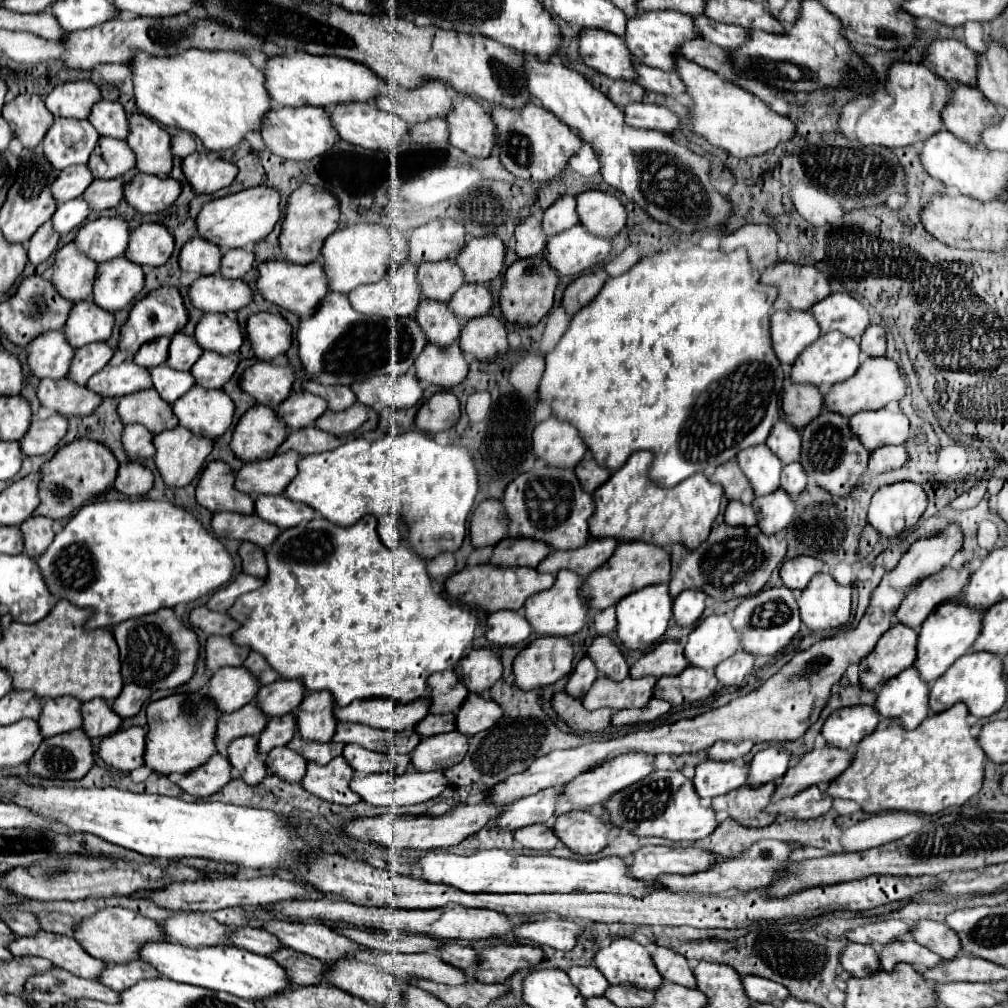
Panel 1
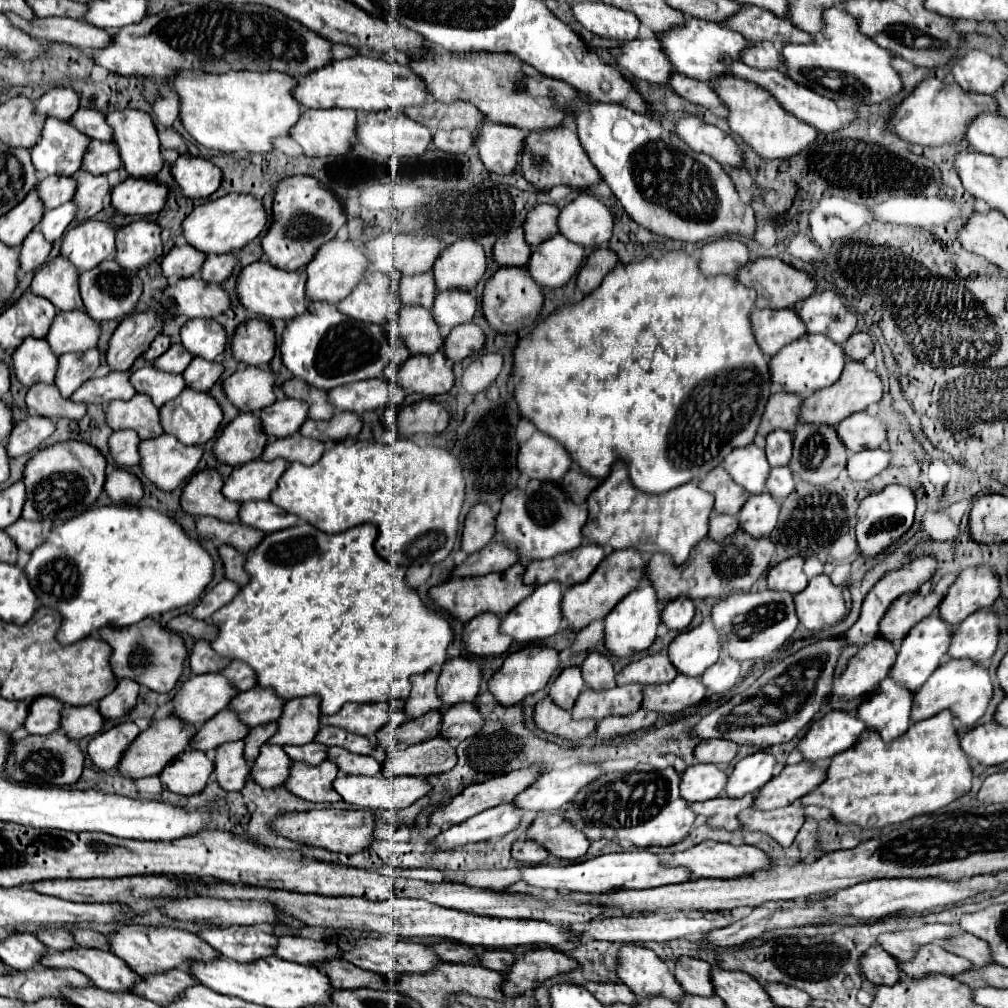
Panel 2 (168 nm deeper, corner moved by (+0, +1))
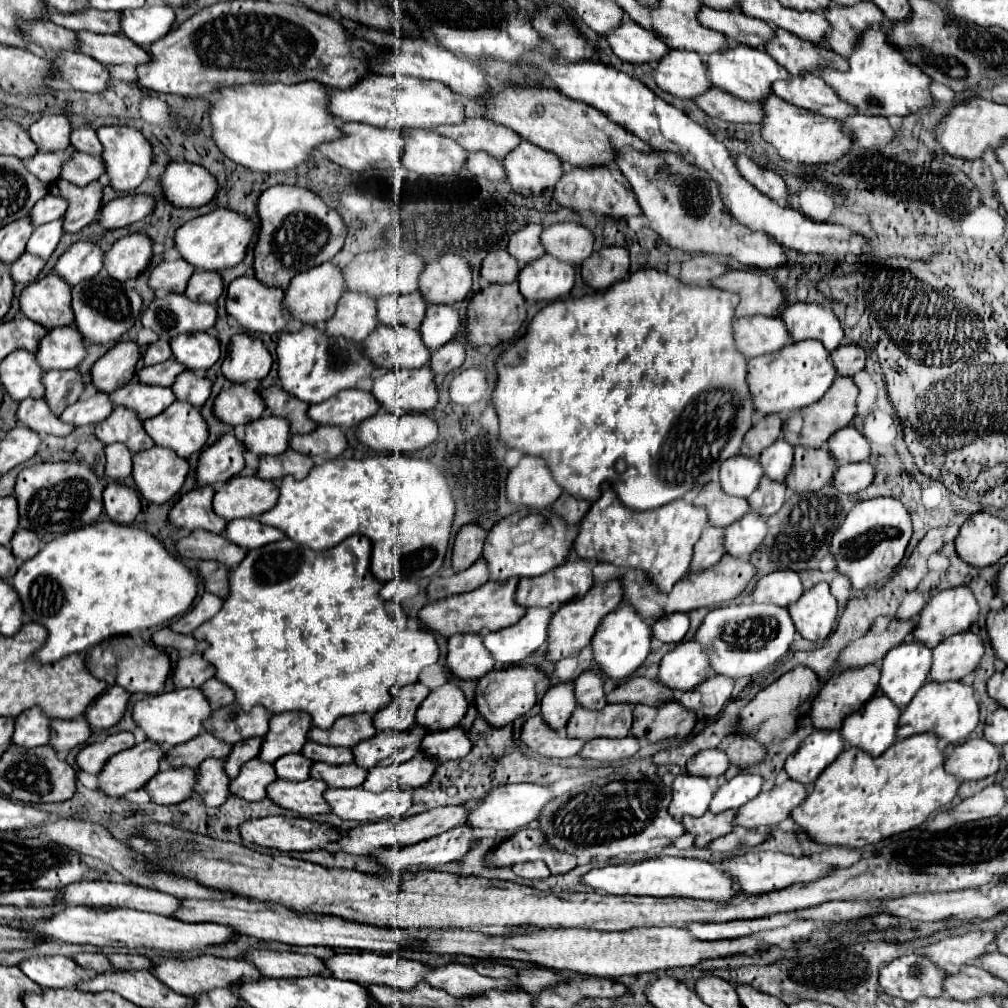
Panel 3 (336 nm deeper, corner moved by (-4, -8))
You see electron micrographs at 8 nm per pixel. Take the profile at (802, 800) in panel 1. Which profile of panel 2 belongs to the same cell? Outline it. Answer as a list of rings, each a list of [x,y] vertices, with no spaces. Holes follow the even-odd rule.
[[[801,800],[775,810],[745,810],[739,814],[743,830],[759,830],[773,836],[781,846],[791,846],[805,822],[805,806]]]

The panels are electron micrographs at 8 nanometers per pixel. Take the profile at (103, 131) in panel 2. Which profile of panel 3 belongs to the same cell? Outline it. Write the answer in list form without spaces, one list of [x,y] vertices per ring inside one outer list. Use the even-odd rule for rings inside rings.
[[[79,127],[71,131],[71,147],[81,153],[89,155],[101,155],[103,145],[97,139],[97,133],[91,127]]]

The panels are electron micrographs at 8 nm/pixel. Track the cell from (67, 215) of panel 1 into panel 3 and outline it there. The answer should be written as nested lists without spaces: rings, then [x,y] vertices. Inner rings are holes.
[[[63,219],[39,225],[27,243],[27,251],[41,259],[49,259],[61,237],[63,237]]]

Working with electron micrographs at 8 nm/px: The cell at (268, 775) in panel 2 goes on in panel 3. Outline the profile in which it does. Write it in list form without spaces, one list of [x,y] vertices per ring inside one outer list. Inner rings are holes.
[[[251,759],[245,763],[235,779],[231,779],[229,791],[245,801],[261,801],[267,797],[267,785],[277,779],[275,767],[271,763],[263,763],[259,759]]]

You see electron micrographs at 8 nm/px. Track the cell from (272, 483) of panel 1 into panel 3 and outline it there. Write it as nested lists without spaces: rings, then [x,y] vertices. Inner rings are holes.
[[[235,475],[213,497],[213,511],[227,519],[255,519],[263,511],[275,507],[279,499],[279,489],[271,481],[263,481],[257,475],[241,477]]]

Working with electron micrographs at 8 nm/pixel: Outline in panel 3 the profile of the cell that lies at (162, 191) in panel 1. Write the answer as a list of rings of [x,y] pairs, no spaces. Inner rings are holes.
[[[125,195],[109,201],[101,209],[99,225],[107,231],[127,227],[135,221],[141,221],[153,211],[153,197],[149,195]]]

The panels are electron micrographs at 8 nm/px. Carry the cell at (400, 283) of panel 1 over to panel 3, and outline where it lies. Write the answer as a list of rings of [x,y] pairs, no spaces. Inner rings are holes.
[[[343,293],[337,301],[335,315],[327,321],[325,333],[361,343],[379,321],[375,319],[375,299],[359,293]]]

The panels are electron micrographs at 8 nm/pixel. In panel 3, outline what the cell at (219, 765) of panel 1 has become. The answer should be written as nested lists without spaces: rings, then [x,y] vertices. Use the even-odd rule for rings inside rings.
[[[161,771],[149,783],[145,783],[145,791],[149,793],[151,801],[157,805],[175,805],[187,799],[193,791],[195,771]]]

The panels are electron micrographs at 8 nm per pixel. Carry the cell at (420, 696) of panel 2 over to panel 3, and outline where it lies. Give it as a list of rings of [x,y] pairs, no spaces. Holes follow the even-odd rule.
[[[415,683],[399,689],[399,695],[393,703],[379,713],[373,715],[375,729],[391,729],[391,731],[407,731],[415,721],[415,711],[419,703],[429,695],[429,687]]]

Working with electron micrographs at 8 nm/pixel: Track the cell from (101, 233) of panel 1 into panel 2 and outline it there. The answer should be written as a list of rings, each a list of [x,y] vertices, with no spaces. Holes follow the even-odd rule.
[[[85,220],[85,222],[81,222],[65,232],[63,244],[61,244],[61,254],[67,256],[81,272],[91,270],[91,268],[99,266],[99,262],[115,256],[115,232],[117,232],[115,226],[111,226],[107,222]]]

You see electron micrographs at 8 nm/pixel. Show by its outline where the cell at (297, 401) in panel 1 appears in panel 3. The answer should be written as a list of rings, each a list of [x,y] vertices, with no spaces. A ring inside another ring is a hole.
[[[273,415],[259,417],[257,421],[247,423],[243,447],[255,455],[281,455],[289,447],[291,431],[287,419],[275,419]]]

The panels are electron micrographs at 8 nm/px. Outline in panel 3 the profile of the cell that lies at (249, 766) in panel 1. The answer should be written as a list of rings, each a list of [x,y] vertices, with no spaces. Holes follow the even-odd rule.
[[[205,759],[197,769],[197,783],[193,787],[197,795],[201,795],[207,807],[219,807],[227,801],[229,795],[229,779],[223,771],[221,759]]]

